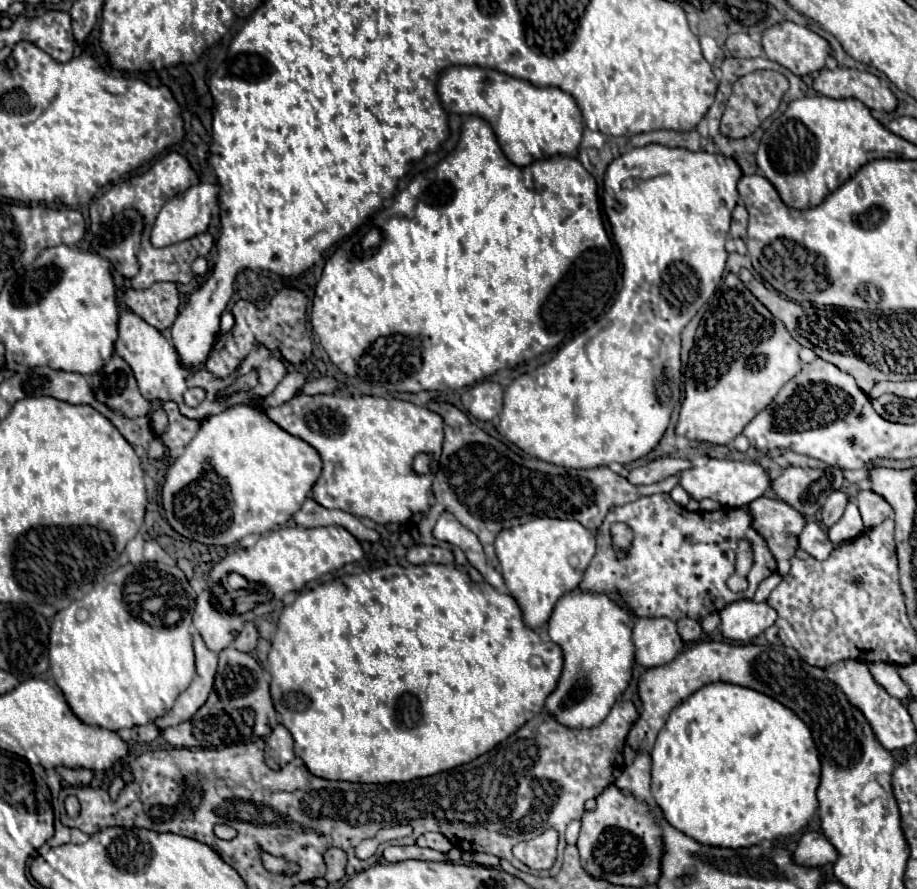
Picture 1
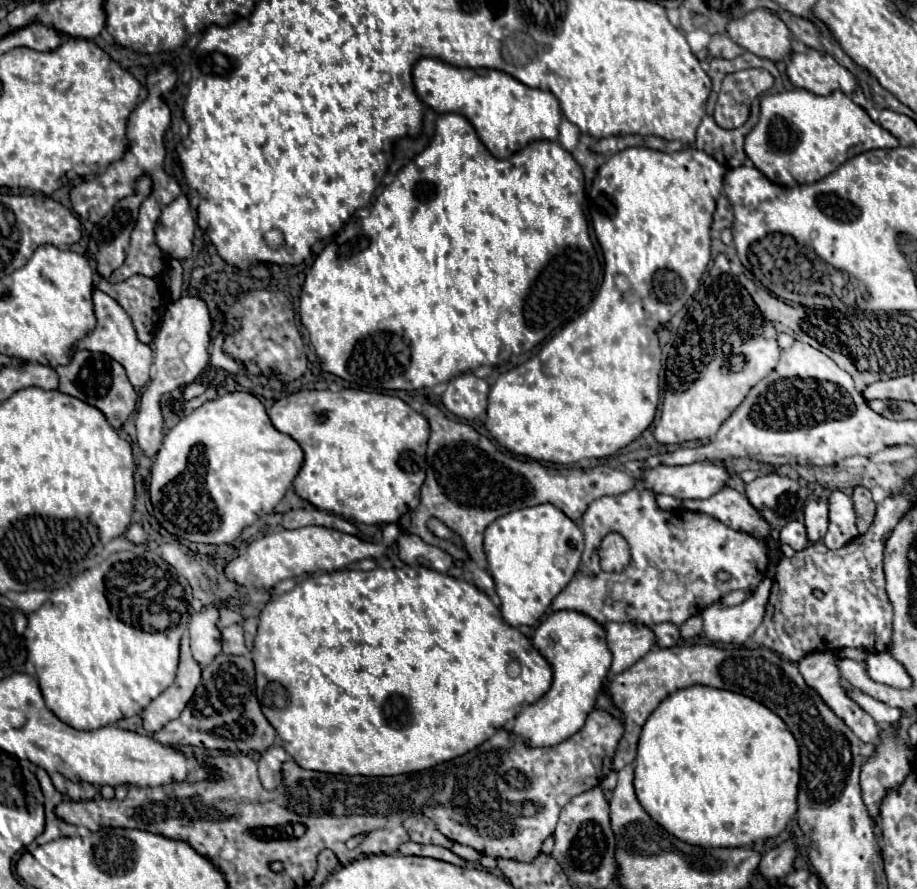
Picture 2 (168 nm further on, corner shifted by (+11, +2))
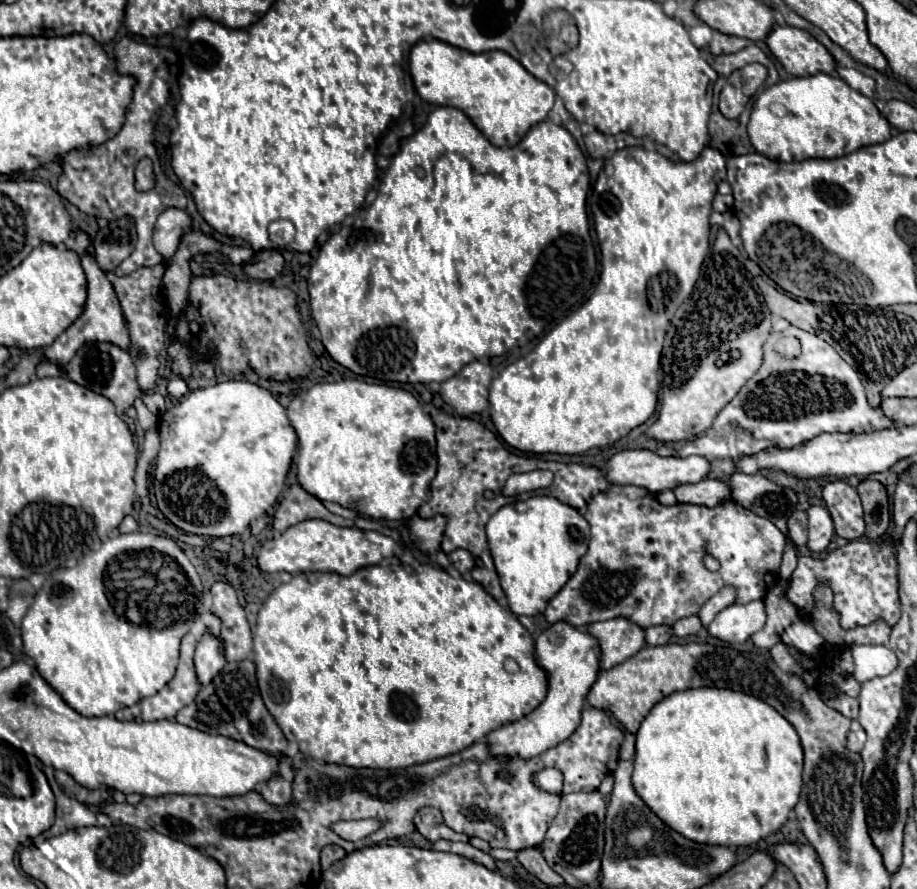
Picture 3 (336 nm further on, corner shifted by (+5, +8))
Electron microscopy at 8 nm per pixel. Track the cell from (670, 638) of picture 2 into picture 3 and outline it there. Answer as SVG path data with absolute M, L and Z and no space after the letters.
M650 626L646 630L646 640L650 646L658 646L658 644L668 644L672 638L672 628L670 626Z

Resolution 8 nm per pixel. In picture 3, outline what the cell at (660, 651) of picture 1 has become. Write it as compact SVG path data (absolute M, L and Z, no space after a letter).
M612 618L604 622L594 622L586 628L592 636L598 638L602 648L602 668L614 668L634 656L646 646L644 628L632 624L626 618Z

